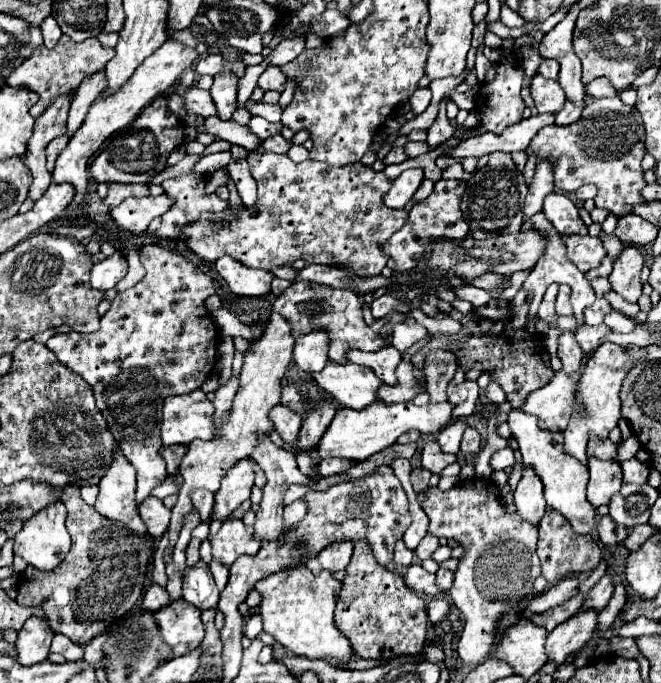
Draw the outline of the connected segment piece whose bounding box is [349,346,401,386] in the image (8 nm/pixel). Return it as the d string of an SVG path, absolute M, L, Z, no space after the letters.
M385 346L379 352L349 352L349 362L369 366L385 384L395 386L395 368L401 362L401 354L393 346Z

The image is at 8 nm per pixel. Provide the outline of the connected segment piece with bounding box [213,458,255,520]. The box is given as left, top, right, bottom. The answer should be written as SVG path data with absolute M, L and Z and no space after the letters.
M241 458L235 462L231 472L227 472L219 492L215 494L213 512L217 520L225 520L235 508L239 508L245 500L249 500L255 478L253 466L255 466L253 458Z

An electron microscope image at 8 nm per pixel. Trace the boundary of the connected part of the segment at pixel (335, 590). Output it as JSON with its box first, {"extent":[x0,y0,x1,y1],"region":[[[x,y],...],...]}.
{"extent":[255,566,355,664],"region":[[[307,566],[281,570],[277,574],[271,574],[263,580],[259,580],[255,584],[255,588],[263,596],[263,600],[261,600],[263,630],[267,634],[271,634],[279,644],[283,644],[287,650],[291,650],[297,656],[303,656],[303,658],[335,658],[339,664],[349,662],[355,656],[355,652],[351,648],[351,642],[335,626],[335,616],[333,616],[341,586],[343,586],[343,582],[335,580],[331,572],[321,572],[319,576],[313,576]]]}

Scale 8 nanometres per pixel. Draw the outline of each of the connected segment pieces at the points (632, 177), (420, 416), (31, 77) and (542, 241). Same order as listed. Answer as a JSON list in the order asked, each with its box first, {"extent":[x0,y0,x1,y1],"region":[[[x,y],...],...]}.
[{"extent":[527,96,645,216],"region":[[[617,96],[615,98],[601,98],[601,100],[591,100],[583,108],[581,118],[575,124],[569,126],[545,126],[541,128],[535,138],[531,140],[527,152],[535,152],[537,158],[551,158],[553,168],[555,168],[555,188],[563,192],[575,192],[583,184],[595,184],[599,188],[595,196],[595,206],[597,208],[607,208],[615,216],[625,216],[631,212],[631,208],[639,202],[641,198],[641,188],[645,186],[643,180],[643,168],[641,168],[641,158],[645,154],[645,130],[639,112],[633,106],[623,104]]]},{"extent":[319,402,455,460],"region":[[[375,402],[371,408],[363,408],[363,412],[355,412],[351,408],[341,408],[333,422],[329,424],[327,432],[323,434],[323,440],[319,442],[319,456],[329,458],[355,458],[355,460],[365,460],[375,452],[381,452],[383,448],[391,446],[397,442],[397,438],[405,432],[417,430],[419,434],[435,434],[443,430],[447,424],[453,422],[453,408],[455,404],[449,402],[439,402],[439,404],[425,404],[425,406],[415,406],[413,402],[401,402],[401,404],[385,404],[385,402]]]},{"extent":[5,36,115,118],"region":[[[61,36],[57,46],[51,48],[51,50],[45,48],[45,46],[35,48],[35,52],[11,76],[7,76],[5,82],[9,86],[27,88],[27,90],[39,94],[39,102],[31,108],[31,116],[39,118],[47,110],[47,106],[53,104],[57,98],[61,98],[61,96],[73,98],[79,84],[85,78],[101,72],[113,56],[115,56],[115,50],[113,48],[103,48],[97,38],[89,38],[85,42],[75,42],[67,36]]]},{"extent":[493,230,547,274],"region":[[[527,230],[527,232],[517,232],[517,234],[507,234],[507,236],[497,236],[497,244],[505,244],[509,252],[513,252],[513,260],[507,264],[495,266],[493,272],[503,272],[503,274],[513,274],[517,270],[533,270],[537,260],[545,252],[547,236],[541,230]]]}]

